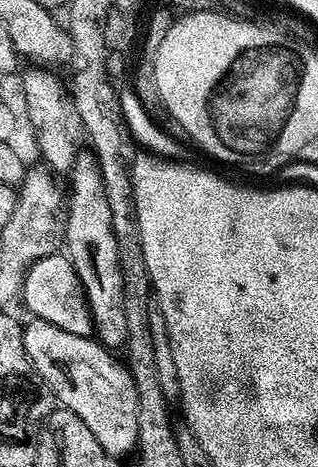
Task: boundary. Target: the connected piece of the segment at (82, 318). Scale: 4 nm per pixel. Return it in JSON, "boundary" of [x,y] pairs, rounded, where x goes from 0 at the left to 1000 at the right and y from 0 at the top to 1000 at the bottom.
{"boundary":[[[211,542],[160,544],[119,557],[88,576],[75,591],[72,662],[94,668],[101,681],[129,681],[208,711],[233,711],[233,719],[292,722],[289,670],[277,664],[277,636],[264,632],[258,608],[245,600],[245,582],[233,582],[233,565],[217,557]]]}

